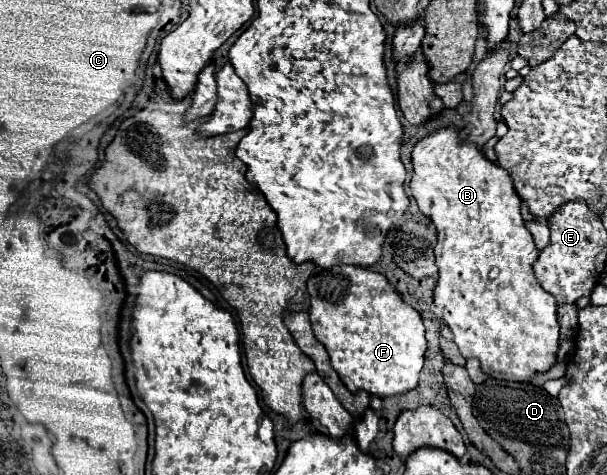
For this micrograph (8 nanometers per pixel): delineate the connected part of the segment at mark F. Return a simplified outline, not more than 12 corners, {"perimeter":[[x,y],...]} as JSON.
{"perimeter":[[384,275],[310,277],[310,323],[350,393],[418,387],[422,317]]}

